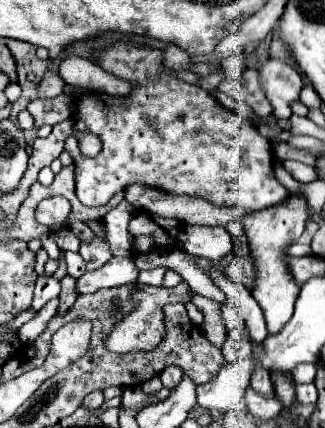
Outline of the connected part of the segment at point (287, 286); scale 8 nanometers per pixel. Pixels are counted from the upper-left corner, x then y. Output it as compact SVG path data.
M293 192L291 198L287 202L281 202L279 206L259 210L259 212L253 212L249 218L243 218L243 224L247 228L247 236L251 242L251 254L255 256L257 268L259 268L257 282L255 282L255 288L251 290L251 294L259 302L259 306L263 308L269 334L277 334L293 316L293 304L297 300L299 286L293 282L291 274L287 274L283 248L287 244L299 240L307 218L309 218L307 200L301 192Z

